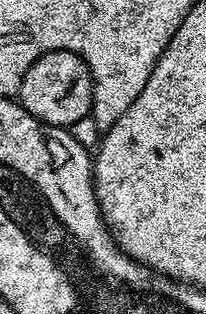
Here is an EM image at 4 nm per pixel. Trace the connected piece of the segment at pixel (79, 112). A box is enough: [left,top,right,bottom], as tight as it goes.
[19,50,93,128]

